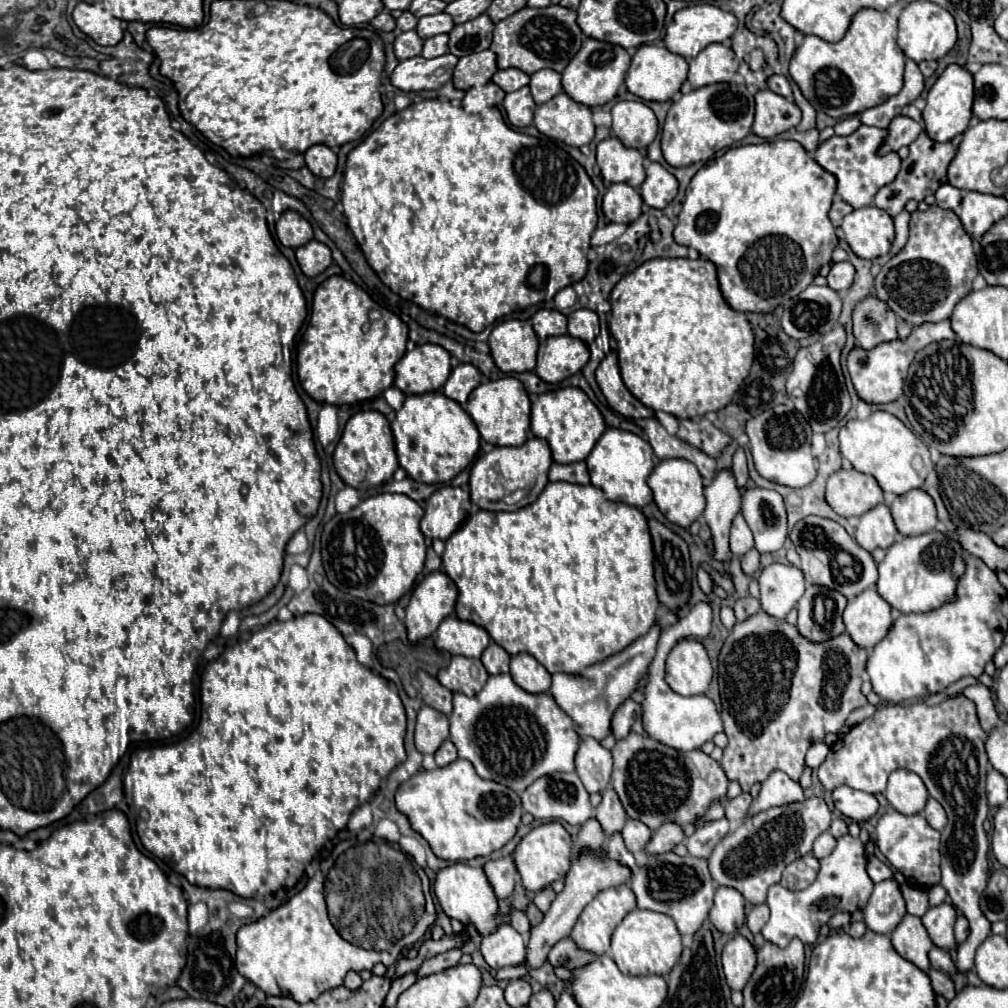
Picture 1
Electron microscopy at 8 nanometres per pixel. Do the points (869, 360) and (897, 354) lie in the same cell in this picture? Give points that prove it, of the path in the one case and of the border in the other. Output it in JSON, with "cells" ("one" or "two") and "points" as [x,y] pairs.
{"cells":"one","points":[[883,361]]}

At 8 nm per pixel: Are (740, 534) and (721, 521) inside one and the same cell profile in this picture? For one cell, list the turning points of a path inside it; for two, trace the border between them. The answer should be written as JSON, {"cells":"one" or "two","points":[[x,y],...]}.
{"cells":"two","points":[[734,555],[730,548],[730,528],[732,525],[732,520],[735,518],[735,515],[738,515],[741,512]]}

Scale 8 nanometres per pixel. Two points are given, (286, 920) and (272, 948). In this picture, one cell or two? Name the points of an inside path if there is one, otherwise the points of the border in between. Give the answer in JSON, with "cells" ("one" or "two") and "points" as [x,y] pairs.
{"cells":"one","points":[[281,934]]}

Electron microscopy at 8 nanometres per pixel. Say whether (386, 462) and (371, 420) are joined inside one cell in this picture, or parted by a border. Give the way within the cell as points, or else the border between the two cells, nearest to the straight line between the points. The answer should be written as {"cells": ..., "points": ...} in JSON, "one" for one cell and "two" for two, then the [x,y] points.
{"cells":"one","points":[[389,460],[378,429]]}

